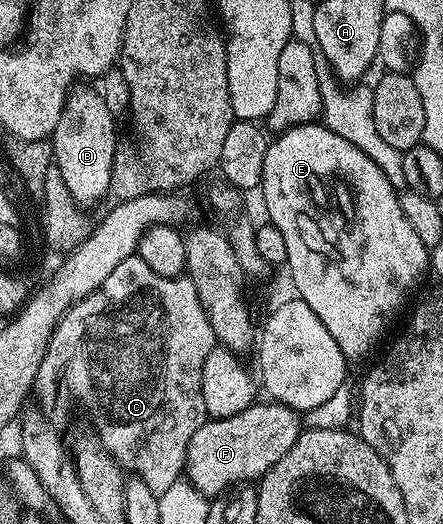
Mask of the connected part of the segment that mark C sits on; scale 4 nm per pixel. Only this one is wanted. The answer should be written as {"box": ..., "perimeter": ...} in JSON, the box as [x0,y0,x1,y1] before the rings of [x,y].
{"box":[33,254,217,497],"perimeter":[[[138,254],[125,258],[109,278],[95,292],[91,292],[84,300],[78,300],[71,305],[71,309],[59,319],[59,325],[55,327],[55,333],[51,336],[51,341],[47,347],[45,358],[39,366],[39,373],[36,374],[33,387],[34,395],[39,395],[39,400],[45,407],[51,408],[56,404],[63,408],[71,399],[76,396],[85,407],[91,411],[91,420],[94,431],[98,432],[105,450],[119,463],[119,467],[126,470],[130,475],[139,476],[153,494],[161,497],[173,482],[177,482],[185,472],[187,467],[187,451],[189,442],[193,439],[193,434],[203,425],[204,420],[208,419],[205,410],[205,398],[201,398],[201,370],[205,367],[205,358],[209,358],[209,350],[217,346],[213,326],[209,326],[209,318],[201,306],[201,298],[197,298],[197,286],[186,276],[177,278],[161,278],[161,274],[153,274],[149,266]]]}

